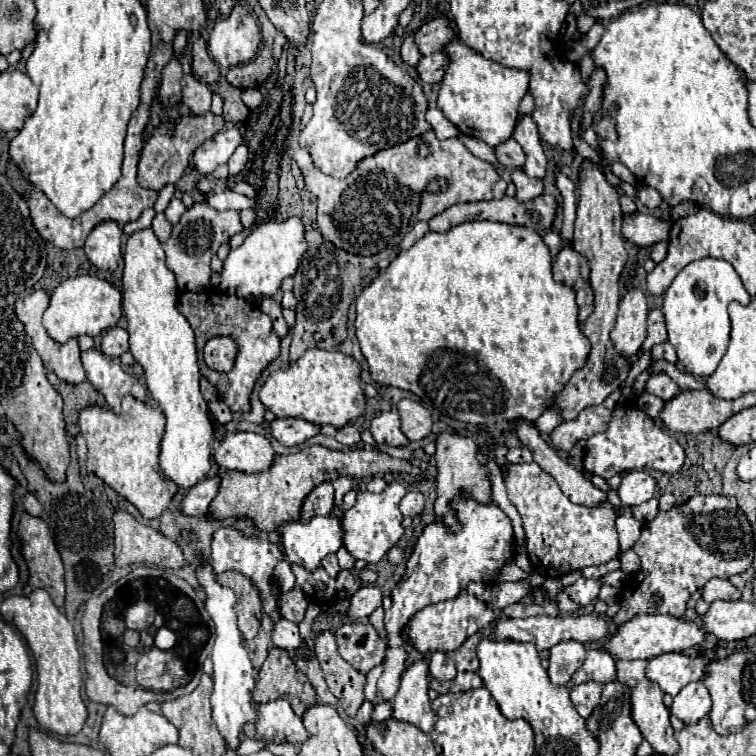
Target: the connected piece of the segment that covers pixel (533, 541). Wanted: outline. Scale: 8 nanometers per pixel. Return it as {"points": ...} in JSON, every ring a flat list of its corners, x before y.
{"points":[[536,464,510,466,506,490,508,498,522,516,530,562,540,574,556,578,568,570,574,572,586,566,598,566,618,556,618,532,614,524,616,514,610,502,594,508,572,504,562,494,556,480]]}

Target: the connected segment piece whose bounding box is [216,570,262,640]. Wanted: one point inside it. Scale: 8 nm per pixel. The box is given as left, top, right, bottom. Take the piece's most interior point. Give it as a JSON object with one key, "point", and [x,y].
{"point":[248,606]}

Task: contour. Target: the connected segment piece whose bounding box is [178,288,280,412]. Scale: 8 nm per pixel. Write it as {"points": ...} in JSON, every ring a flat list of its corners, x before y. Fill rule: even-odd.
{"points":[[210,288,208,292,182,292,178,298,178,310,186,316,186,320,190,322,190,326,196,334,200,374,218,390,220,398,228,404,228,408,232,412,248,412,250,410,250,394,254,390,256,380,260,378,264,368,274,358,278,358,278,352,280,352,280,338,274,334,270,318,264,312,260,312,256,306,252,306,248,300,238,298,238,296,224,296,216,288],[218,334,230,334,238,342,238,348,240,348,234,370,228,374,210,370,206,366,206,362,202,360,204,344]]}

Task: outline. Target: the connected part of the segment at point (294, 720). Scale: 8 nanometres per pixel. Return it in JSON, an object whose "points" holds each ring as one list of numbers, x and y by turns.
{"points":[[274,700,256,706,258,722,254,724,256,740,266,744,302,744,308,738,308,732,302,724,302,718,294,714,288,700]]}

